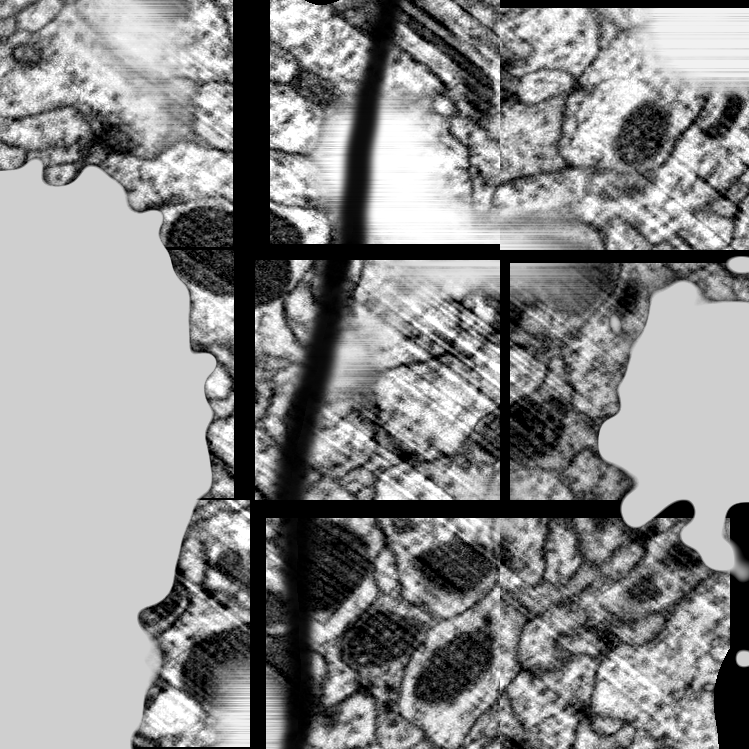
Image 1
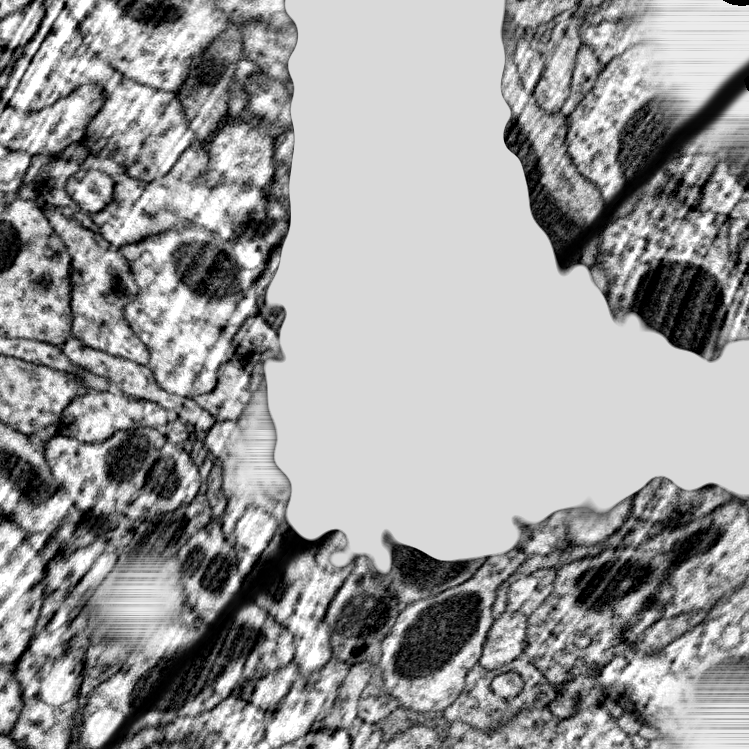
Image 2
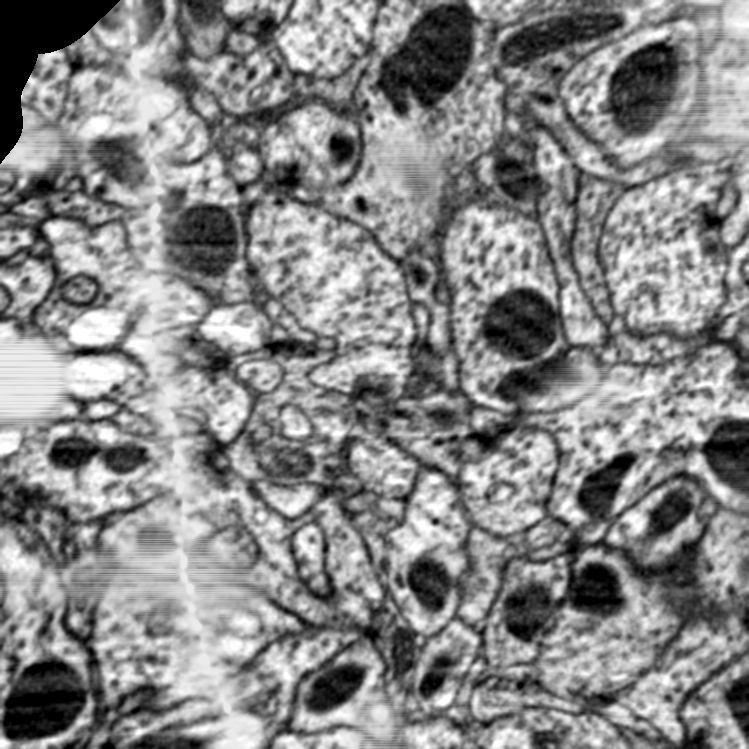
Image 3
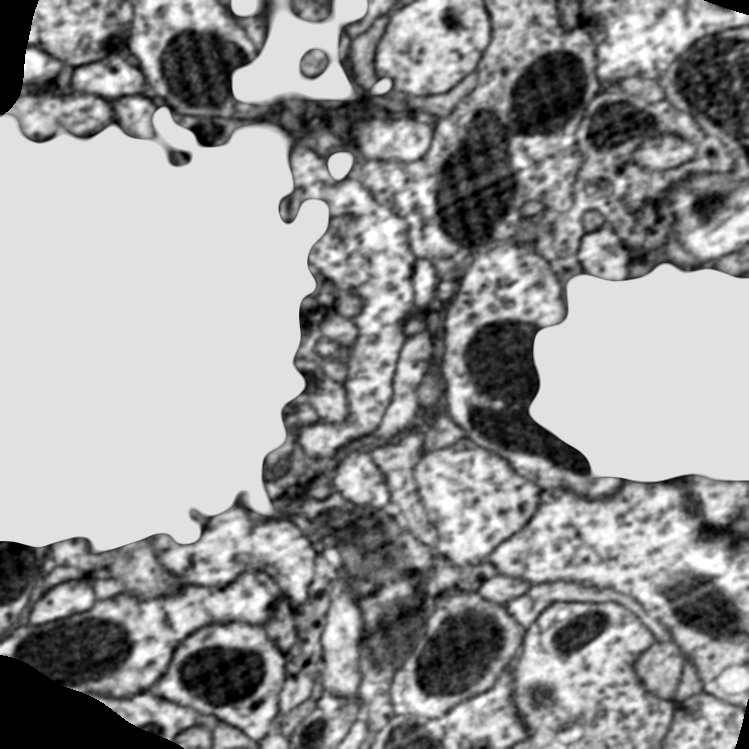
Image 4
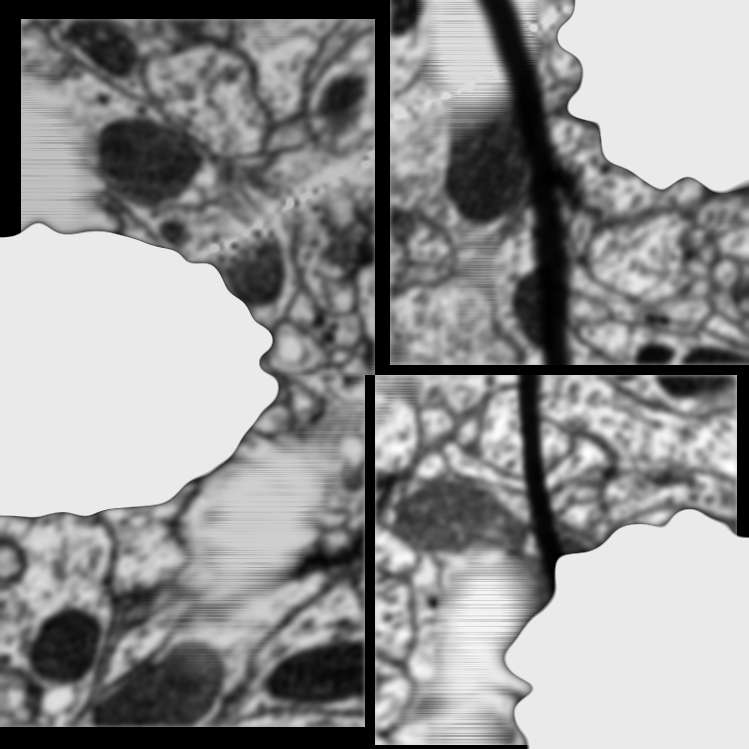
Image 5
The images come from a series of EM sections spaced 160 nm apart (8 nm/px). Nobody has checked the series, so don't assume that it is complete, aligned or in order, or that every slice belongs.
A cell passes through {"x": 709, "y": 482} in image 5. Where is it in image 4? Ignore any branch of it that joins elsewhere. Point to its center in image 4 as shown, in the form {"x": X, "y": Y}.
{"x": 526, "y": 610}

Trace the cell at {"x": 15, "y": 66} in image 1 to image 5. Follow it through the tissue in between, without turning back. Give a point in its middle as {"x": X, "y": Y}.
{"x": 139, "y": 152}

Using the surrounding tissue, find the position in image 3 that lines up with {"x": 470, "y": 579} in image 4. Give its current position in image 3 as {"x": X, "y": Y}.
{"x": 524, "y": 526}

